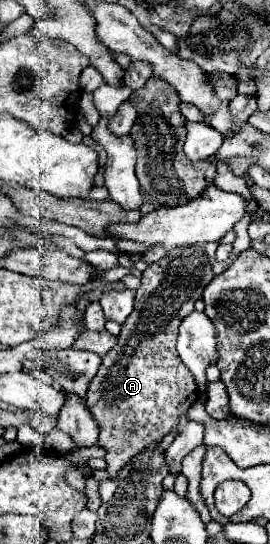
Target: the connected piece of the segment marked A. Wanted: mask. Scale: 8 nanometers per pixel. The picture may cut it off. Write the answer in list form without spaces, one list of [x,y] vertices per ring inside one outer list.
[[[204,245],[170,249],[160,261],[152,263],[142,273],[142,285],[136,293],[136,307],[132,313],[136,315],[136,321],[126,321],[122,325],[116,347],[102,357],[102,365],[86,393],[86,407],[96,419],[100,429],[98,445],[106,451],[104,459],[106,459],[108,479],[116,479],[120,475],[120,469],[136,453],[140,453],[142,447],[158,443],[178,423],[180,415],[184,415],[190,409],[190,405],[198,399],[198,387],[194,383],[194,375],[188,371],[188,367],[182,363],[182,359],[176,353],[176,337],[180,321],[190,311],[194,311],[194,303],[202,297],[202,291],[212,277],[214,273],[204,253]]]

